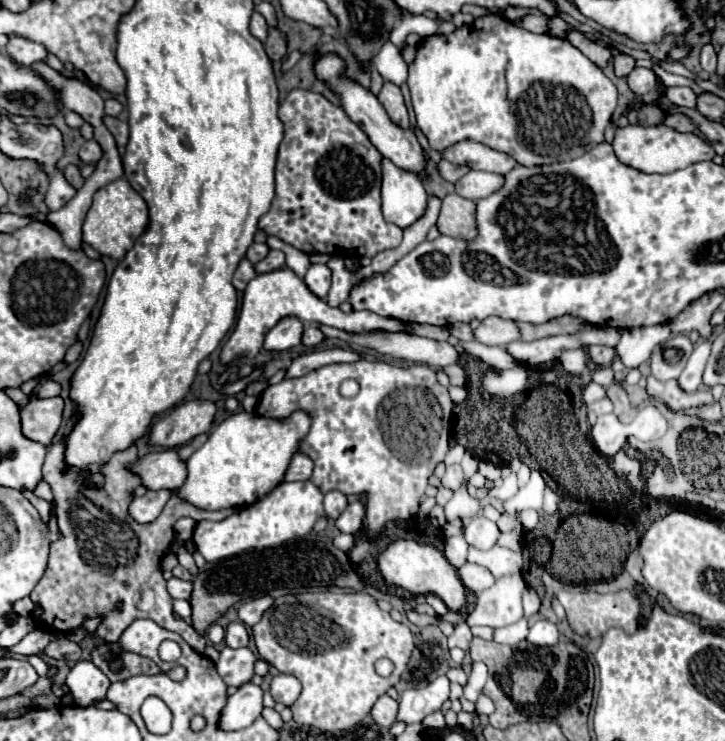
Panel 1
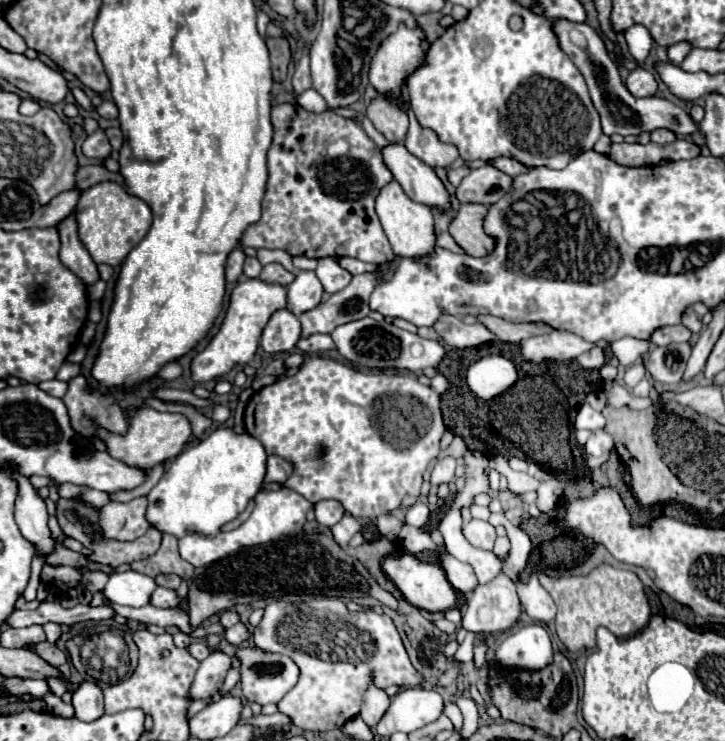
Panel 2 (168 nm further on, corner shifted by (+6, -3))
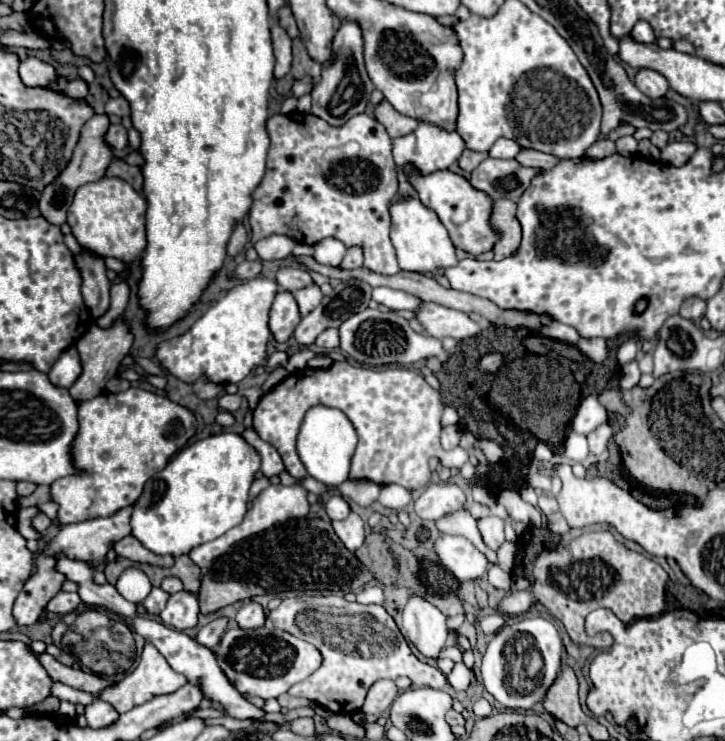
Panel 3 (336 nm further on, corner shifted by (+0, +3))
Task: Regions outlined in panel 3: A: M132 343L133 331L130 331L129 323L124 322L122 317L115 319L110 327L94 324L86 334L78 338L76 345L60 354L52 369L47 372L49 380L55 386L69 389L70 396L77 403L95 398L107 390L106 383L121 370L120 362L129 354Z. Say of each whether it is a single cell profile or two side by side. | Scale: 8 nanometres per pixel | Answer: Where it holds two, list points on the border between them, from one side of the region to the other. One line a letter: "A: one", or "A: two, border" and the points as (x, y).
A: two, border (75, 345), (81, 361), (81, 372), (69, 389)

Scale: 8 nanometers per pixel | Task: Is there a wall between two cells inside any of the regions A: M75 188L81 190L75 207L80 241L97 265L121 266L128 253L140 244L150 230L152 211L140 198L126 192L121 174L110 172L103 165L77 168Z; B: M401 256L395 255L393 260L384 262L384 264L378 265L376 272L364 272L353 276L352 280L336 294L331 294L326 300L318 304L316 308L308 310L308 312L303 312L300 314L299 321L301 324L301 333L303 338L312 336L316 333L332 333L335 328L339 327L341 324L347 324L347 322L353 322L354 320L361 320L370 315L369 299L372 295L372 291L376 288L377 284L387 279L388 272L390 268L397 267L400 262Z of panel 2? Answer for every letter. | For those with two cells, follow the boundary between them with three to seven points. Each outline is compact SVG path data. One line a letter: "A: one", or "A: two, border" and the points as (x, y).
A: two, border (122, 185), (116, 181), (105, 180), (81, 191)
B: one

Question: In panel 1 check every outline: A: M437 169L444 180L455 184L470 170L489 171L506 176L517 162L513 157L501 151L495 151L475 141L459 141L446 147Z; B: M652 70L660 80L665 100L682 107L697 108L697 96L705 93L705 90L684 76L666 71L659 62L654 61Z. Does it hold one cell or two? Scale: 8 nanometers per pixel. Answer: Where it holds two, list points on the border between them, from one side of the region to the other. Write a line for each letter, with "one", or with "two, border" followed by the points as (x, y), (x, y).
A: two, border (443, 158), (456, 164), (465, 164), (470, 169)
B: two, border (663, 89), (673, 85), (685, 85), (696, 96)

